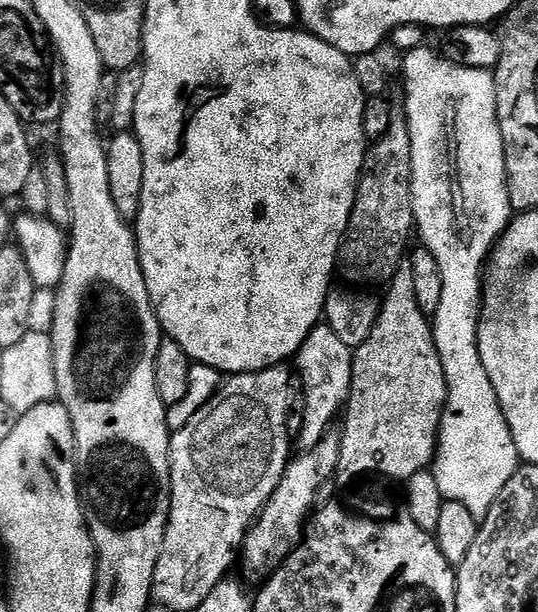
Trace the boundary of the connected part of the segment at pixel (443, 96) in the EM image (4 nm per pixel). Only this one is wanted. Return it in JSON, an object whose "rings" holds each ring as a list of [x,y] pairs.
{"rings":[[[431,47],[414,49],[403,54],[404,59],[404,106],[402,112],[408,118],[408,130],[410,131],[410,151],[412,152],[412,202],[414,203],[414,215],[416,223],[415,232],[420,233],[423,248],[438,259],[438,271],[442,275],[442,303],[438,303],[438,311],[431,318],[432,334],[434,343],[438,347],[438,355],[442,359],[442,371],[446,371],[446,387],[448,398],[444,404],[444,414],[440,424],[440,439],[436,447],[436,456],[430,466],[430,471],[438,483],[438,491],[442,491],[445,501],[457,501],[462,507],[470,510],[470,515],[478,522],[484,520],[484,516],[494,507],[502,487],[510,483],[510,479],[516,474],[522,462],[520,452],[514,443],[514,435],[510,435],[510,427],[506,423],[506,415],[502,415],[502,407],[498,403],[498,395],[494,395],[494,383],[490,383],[490,375],[486,375],[486,367],[482,367],[482,359],[478,355],[478,327],[480,326],[480,307],[482,304],[482,278],[486,268],[486,262],[496,247],[504,230],[508,228],[509,221],[514,216],[514,210],[508,198],[508,176],[506,175],[506,163],[504,162],[504,144],[500,134],[500,124],[496,118],[496,78],[487,69],[471,69],[470,67],[458,67],[452,61],[447,61],[439,52],[436,53]]]}

